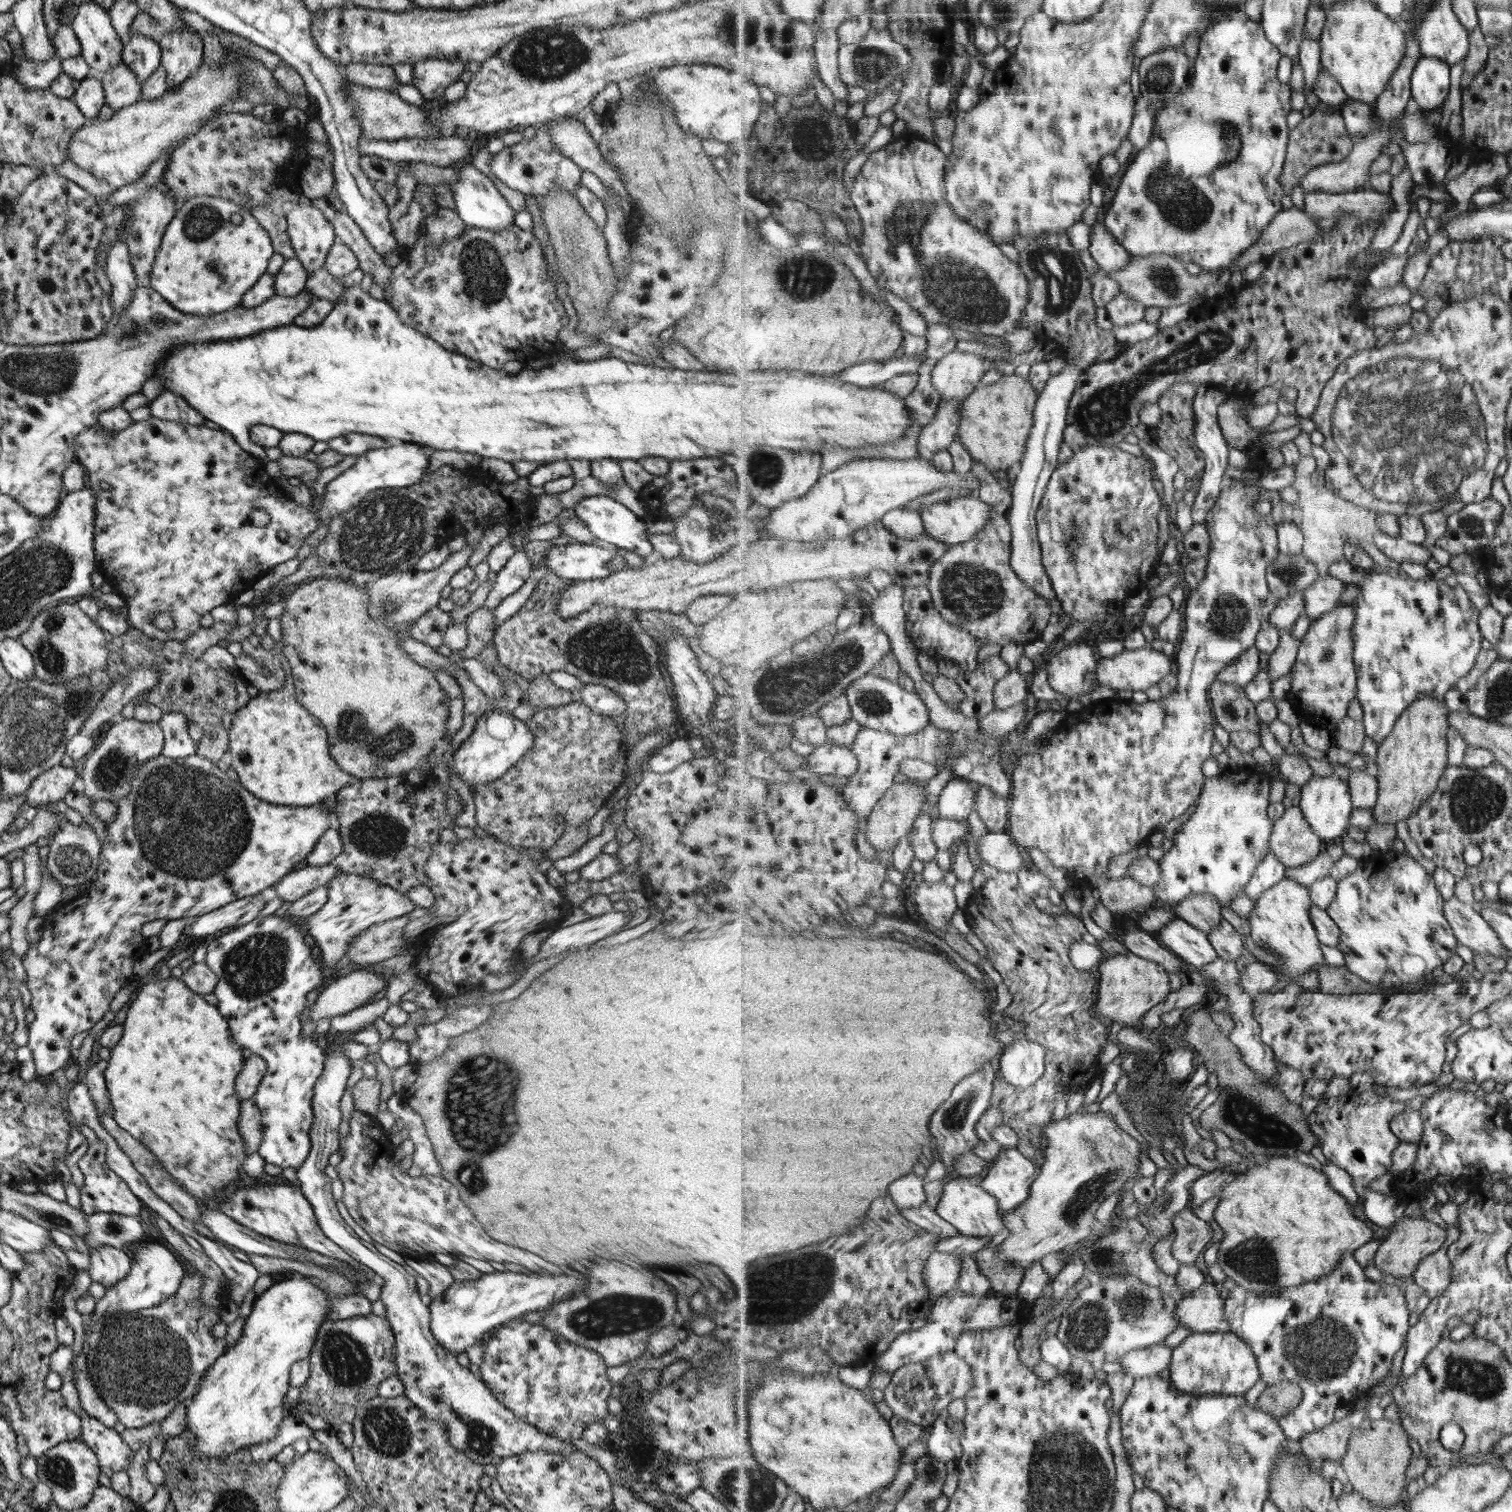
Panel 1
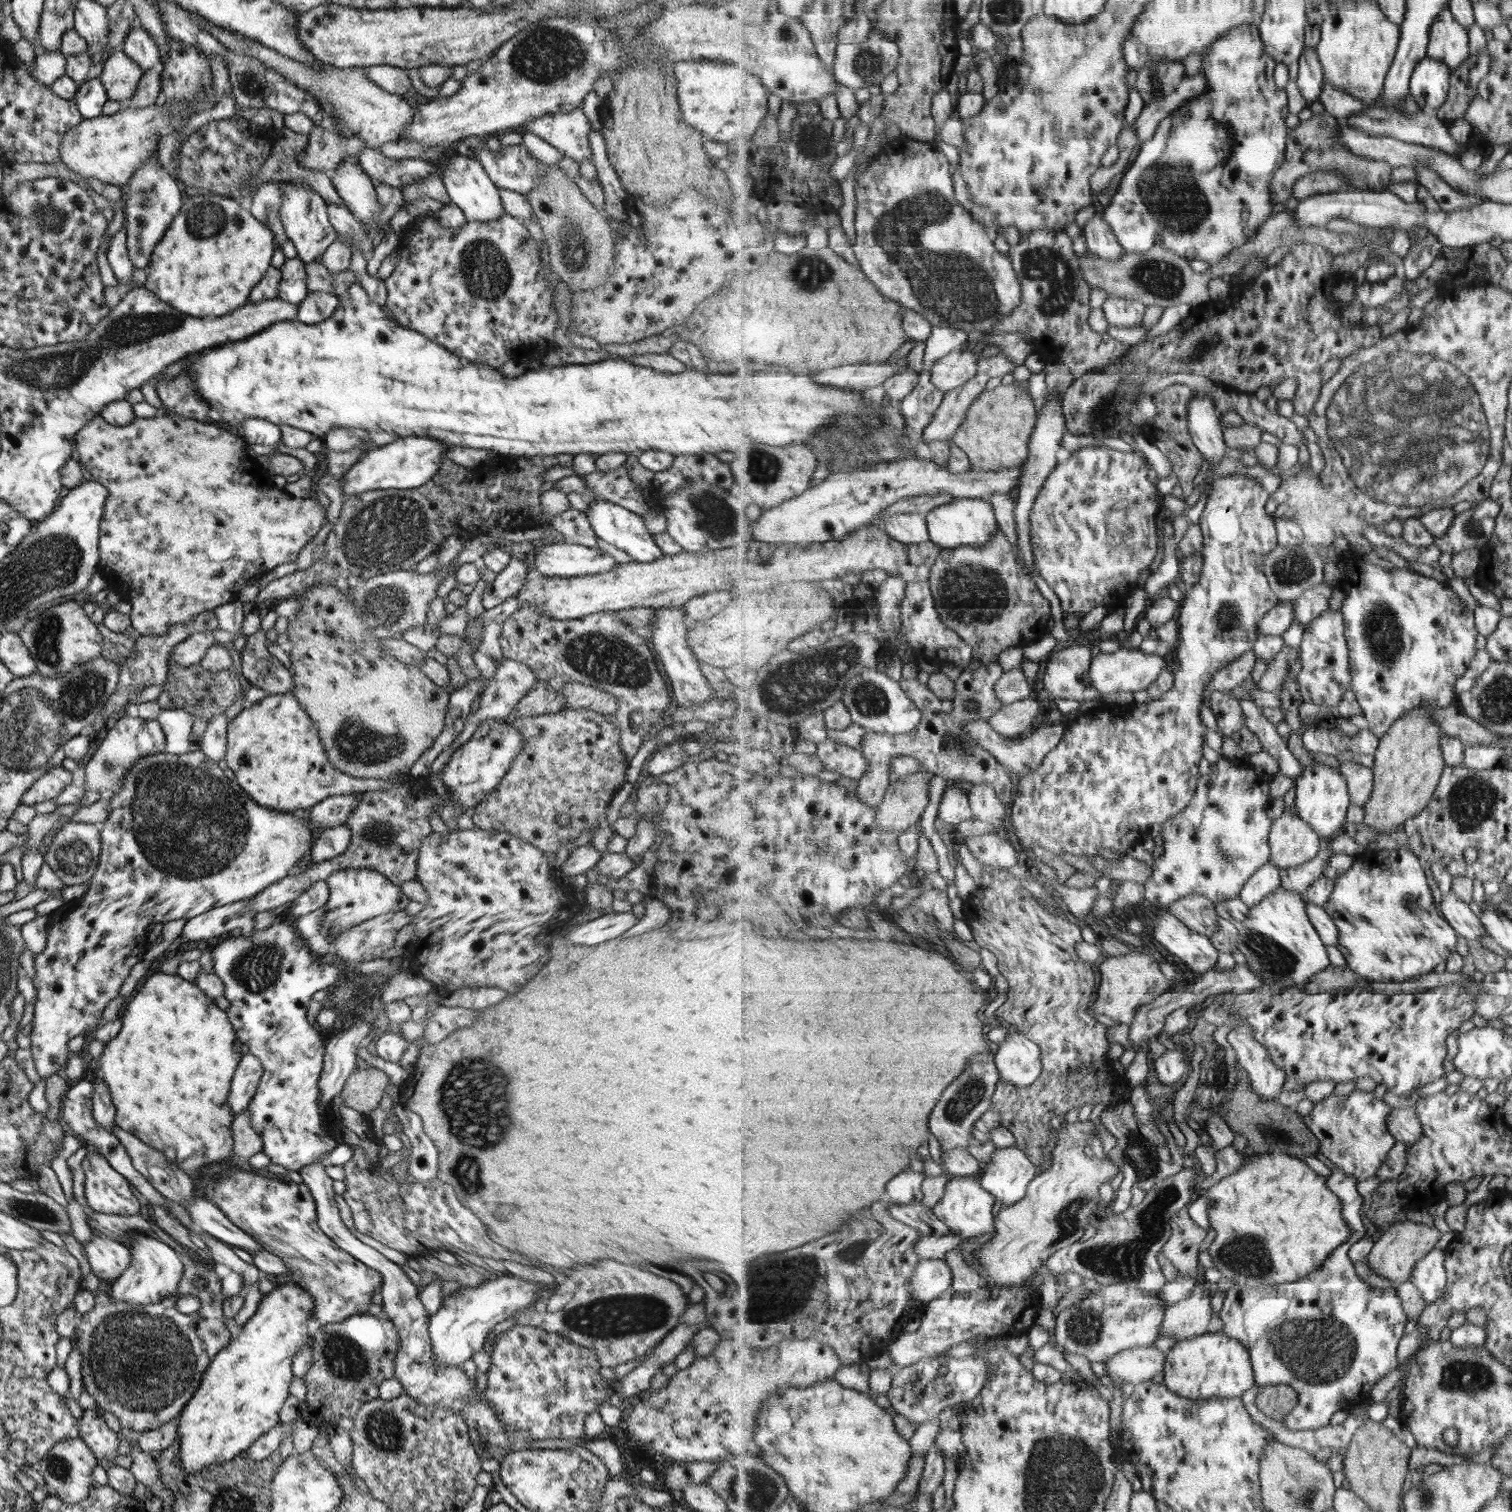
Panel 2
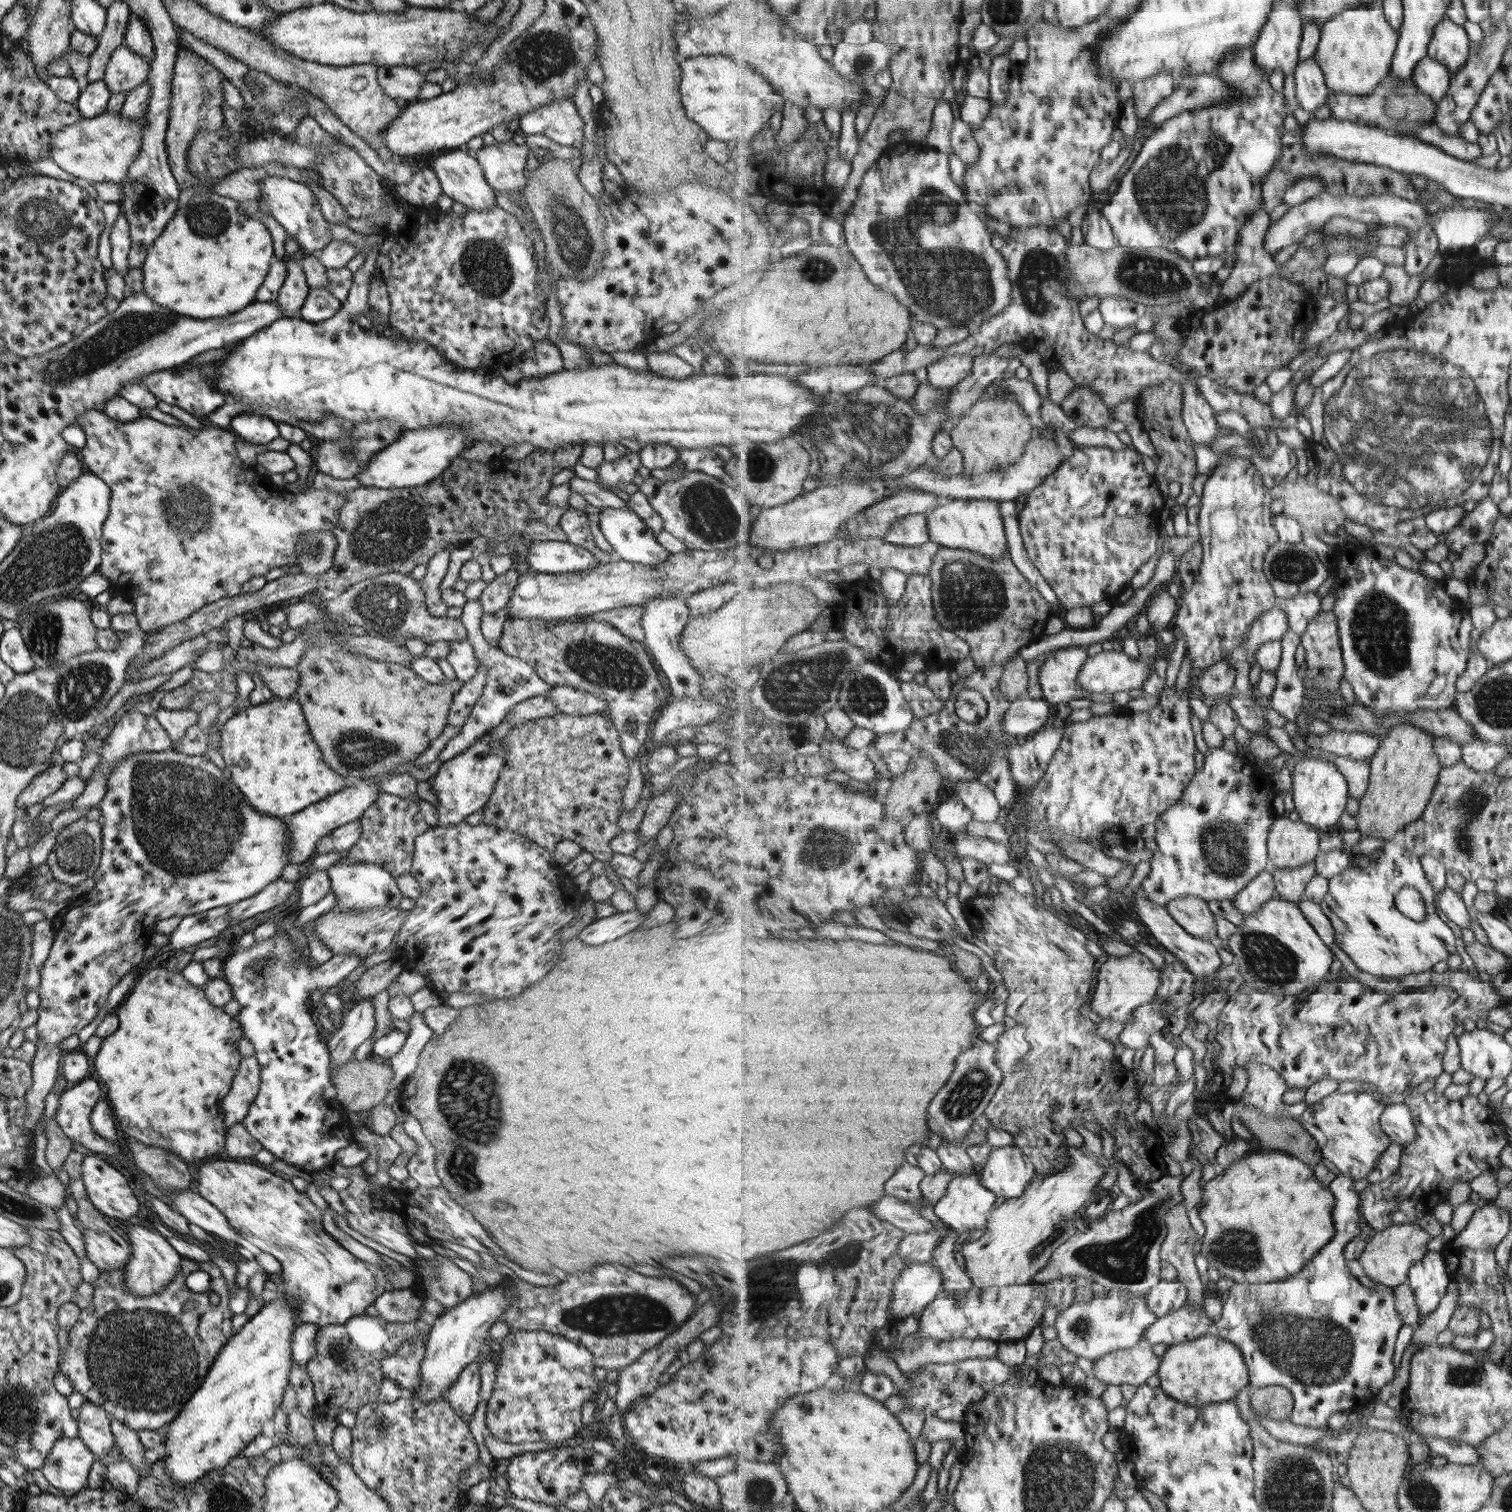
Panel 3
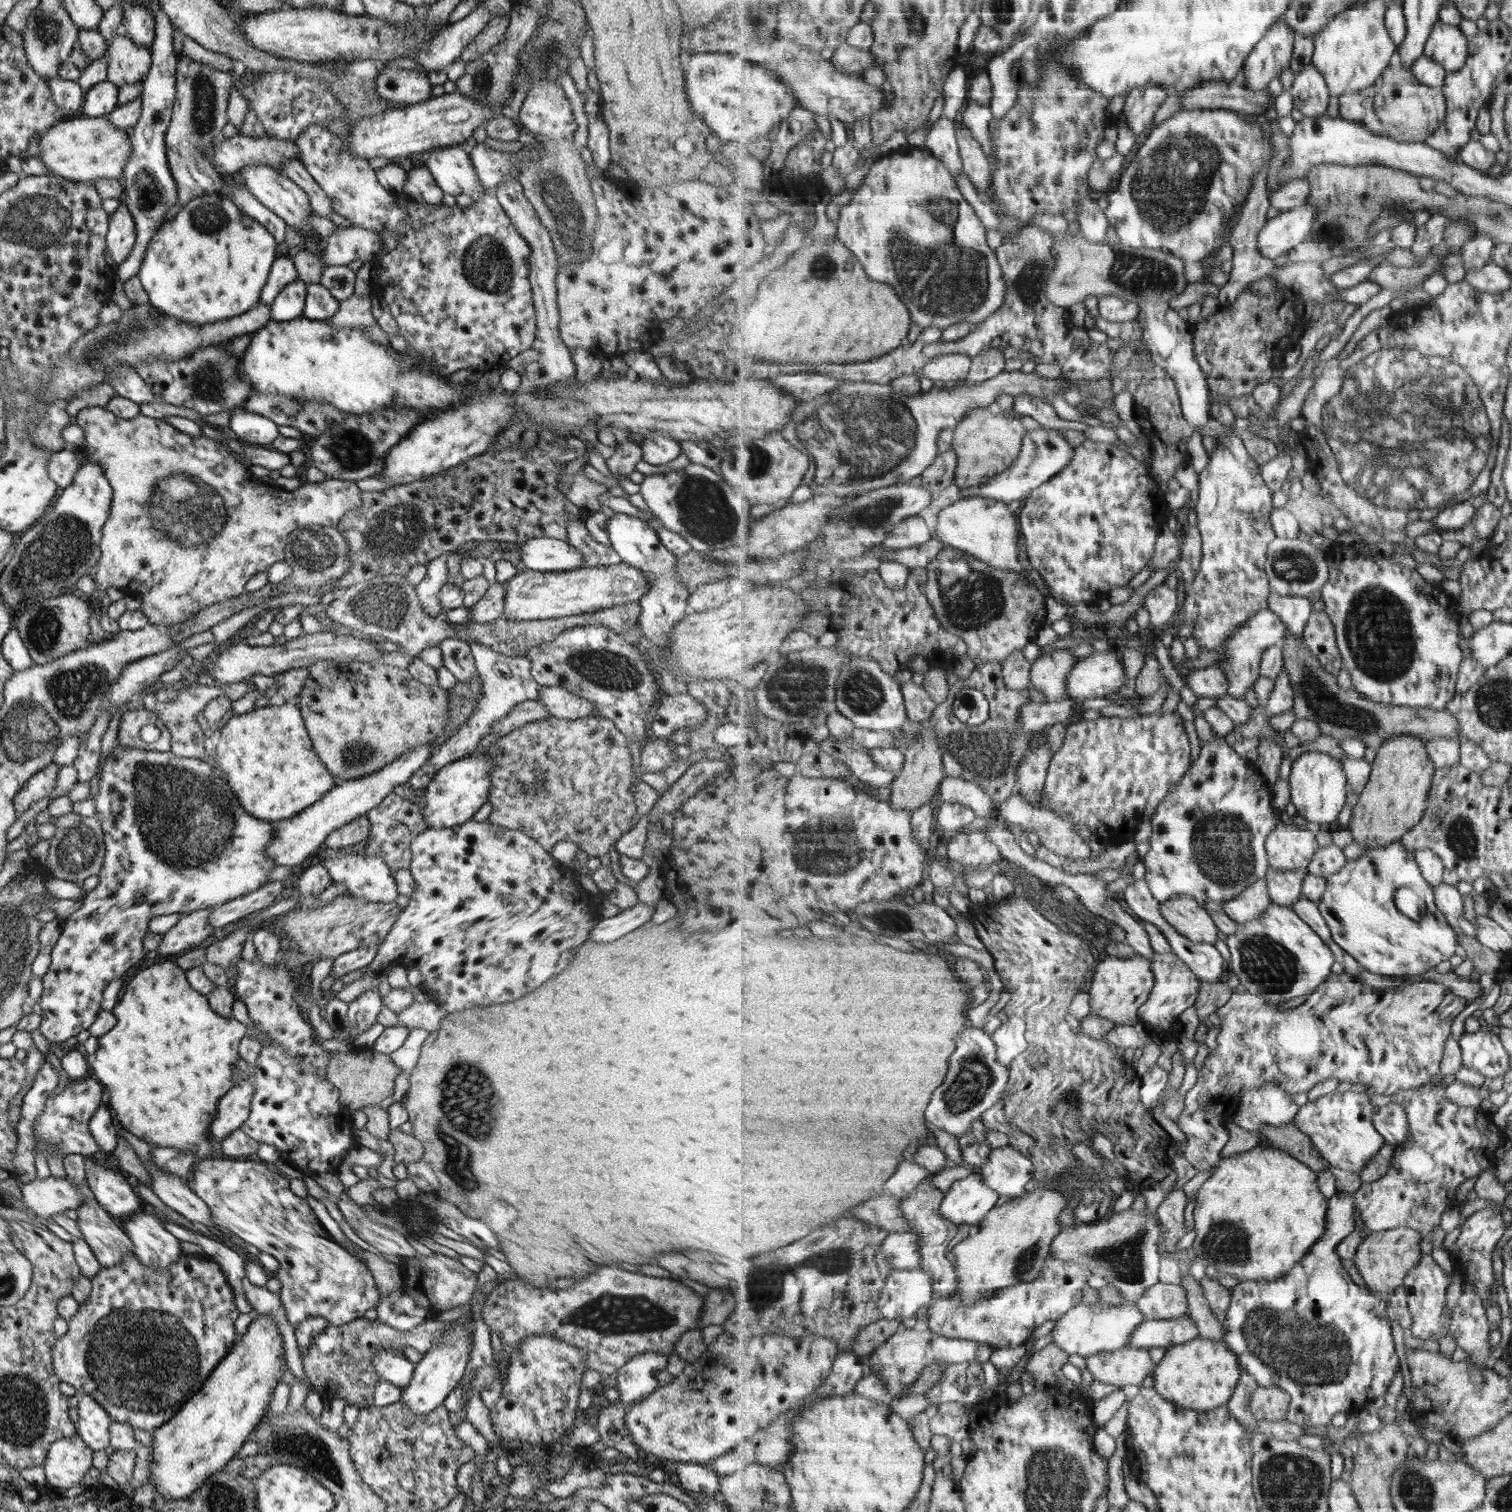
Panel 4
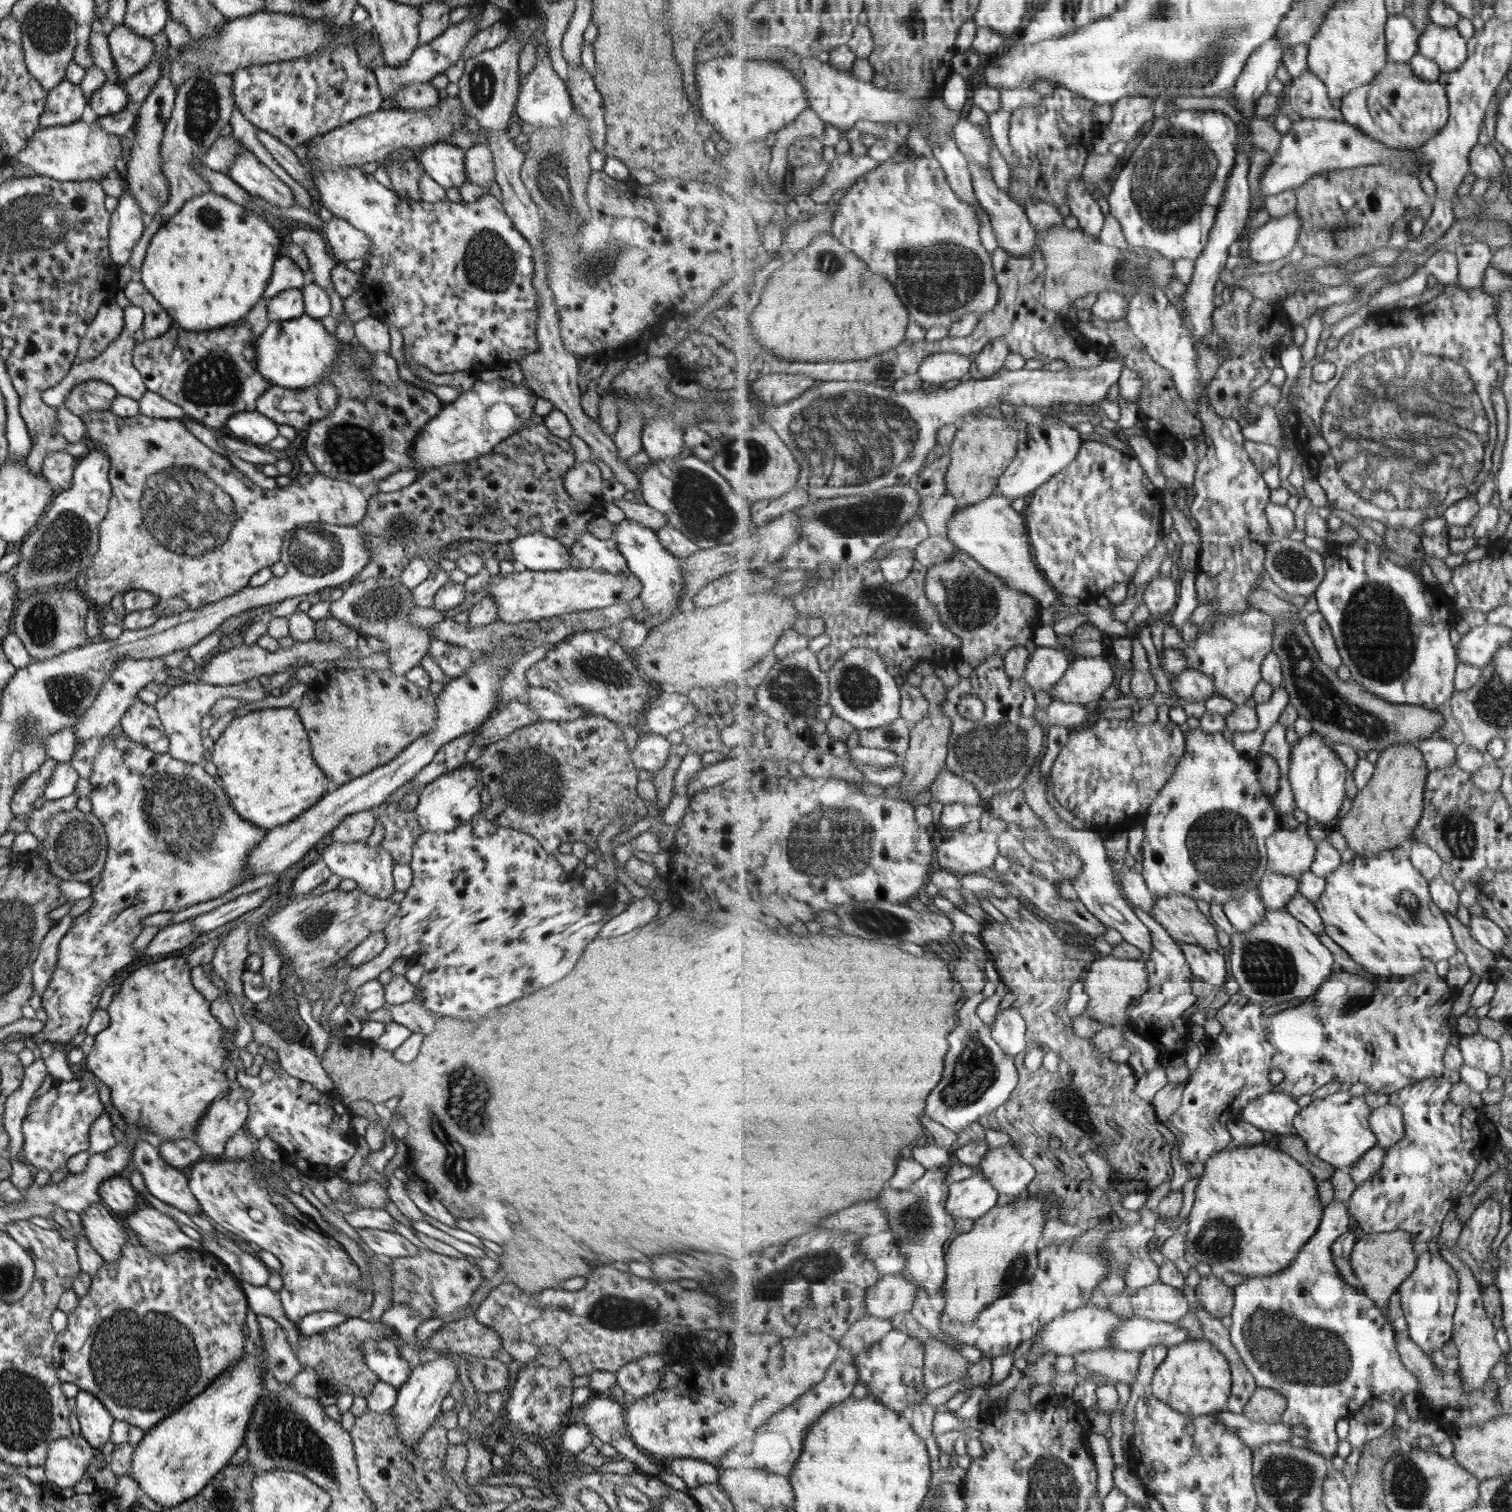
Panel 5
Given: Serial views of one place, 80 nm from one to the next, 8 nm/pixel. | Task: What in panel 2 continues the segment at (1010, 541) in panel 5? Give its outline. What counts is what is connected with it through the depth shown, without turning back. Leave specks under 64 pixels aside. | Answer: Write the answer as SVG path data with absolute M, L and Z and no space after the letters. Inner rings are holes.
M956 498L951 503L943 504L930 510L927 515L930 540L944 549L957 549L965 545L987 546L996 537L999 527L998 518L991 502L979 498Z

